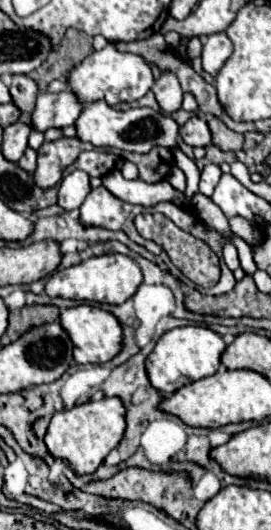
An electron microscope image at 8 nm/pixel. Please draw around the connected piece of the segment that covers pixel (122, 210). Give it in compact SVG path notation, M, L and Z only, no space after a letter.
M98 187L98 189L92 189L90 195L86 197L86 201L80 205L80 221L84 225L96 225L96 227L106 227L106 229L120 229L120 231L128 233L128 237L132 241L144 245L154 255L160 255L162 261L172 271L172 275L176 275L181 282L193 287L193 283L182 275L182 271L172 265L172 261L168 259L166 251L160 245L156 245L154 241L146 241L134 229L134 217L138 213L142 213L142 211L144 211L142 205L126 203L126 201L114 197L106 187Z

